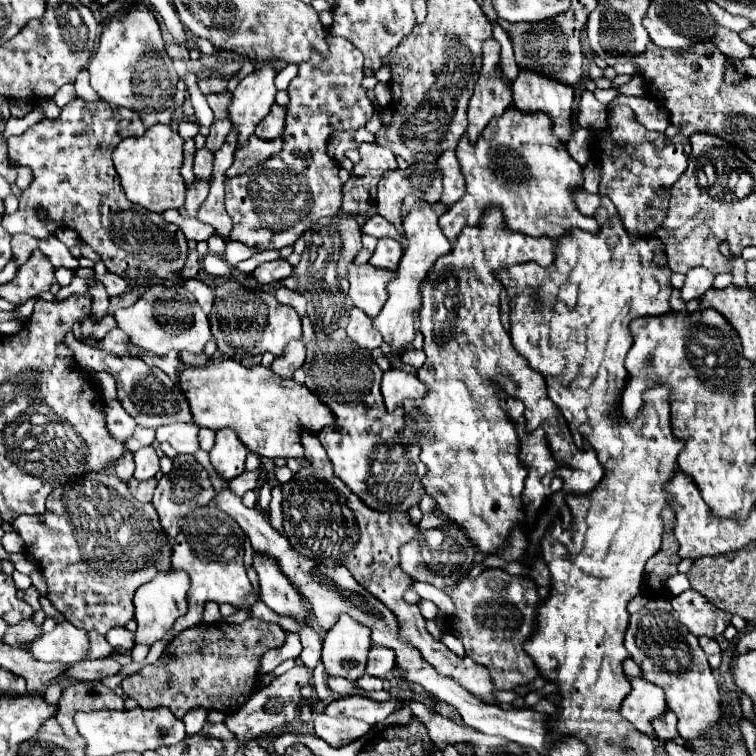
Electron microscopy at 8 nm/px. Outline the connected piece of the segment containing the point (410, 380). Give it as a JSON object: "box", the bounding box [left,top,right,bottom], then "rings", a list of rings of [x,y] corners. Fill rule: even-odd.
{"box":[382,370,428,412],"rings":[[[388,370],[382,376],[382,396],[388,412],[394,412],[408,398],[422,398],[428,394],[428,386],[424,386],[416,374],[404,370]]]}

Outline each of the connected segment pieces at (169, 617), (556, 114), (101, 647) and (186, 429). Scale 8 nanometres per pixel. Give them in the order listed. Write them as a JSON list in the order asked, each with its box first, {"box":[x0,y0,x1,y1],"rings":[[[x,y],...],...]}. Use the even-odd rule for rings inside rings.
[{"box":[134,568,190,646],"rings":[[[170,568],[168,572],[158,572],[156,578],[144,586],[138,588],[134,596],[134,606],[136,606],[136,644],[146,644],[152,646],[156,640],[162,640],[164,634],[170,630],[174,620],[178,616],[184,616],[188,612],[188,588],[190,580],[184,570]]]},{"box":[512,68,574,142],"rings":[[[518,68],[518,78],[512,84],[514,102],[524,112],[542,110],[554,122],[554,134],[568,142],[572,136],[572,102],[574,86],[560,84],[558,80],[548,80],[528,68]]]},{"box":[88,630,116,659],"rings":[[[94,630],[88,631],[90,649],[88,652],[88,659],[100,659],[110,656],[110,654],[116,654],[116,648],[112,648],[104,636],[96,634]]]},{"box":[156,424,200,454],"rings":[[[196,424],[160,426],[160,428],[156,428],[156,440],[172,444],[180,454],[194,454],[200,448]]]}]

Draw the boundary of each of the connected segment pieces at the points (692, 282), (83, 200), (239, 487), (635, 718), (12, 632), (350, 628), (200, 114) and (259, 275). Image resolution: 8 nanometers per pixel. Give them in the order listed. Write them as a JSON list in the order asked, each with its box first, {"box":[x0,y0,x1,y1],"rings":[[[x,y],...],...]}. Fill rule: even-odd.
[{"box":[680,268,714,302],"rings":[[[692,268],[692,272],[686,274],[684,286],[680,288],[682,300],[688,302],[688,300],[704,296],[704,292],[712,288],[712,282],[714,282],[714,274],[712,272],[708,272],[706,268]]]},{"box":[4,98,188,284],"rings":[[[74,98],[70,104],[66,104],[56,120],[40,120],[38,124],[30,126],[28,132],[22,136],[8,138],[8,156],[10,162],[16,166],[28,166],[34,174],[34,182],[30,188],[24,190],[24,196],[20,198],[20,208],[14,214],[4,214],[4,230],[8,234],[30,234],[38,240],[48,238],[50,232],[46,230],[46,222],[38,218],[38,210],[48,214],[50,220],[56,222],[58,228],[72,228],[78,232],[82,242],[86,242],[106,264],[106,268],[126,280],[138,280],[138,282],[150,282],[160,276],[164,276],[162,264],[152,264],[152,258],[162,258],[164,262],[170,262],[170,282],[184,284],[184,278],[180,276],[186,258],[188,258],[188,240],[184,232],[178,226],[168,226],[168,222],[156,214],[148,212],[146,208],[140,208],[132,204],[126,198],[120,178],[116,176],[114,164],[112,164],[112,152],[120,144],[120,140],[126,134],[144,134],[146,128],[140,122],[136,112],[128,112],[128,108],[112,108],[112,104],[104,104],[104,100],[98,102],[86,102],[82,98]]]},{"box":[228,470,262,496],"rings":[[[262,470],[244,472],[244,474],[236,476],[234,480],[230,480],[230,482],[228,482],[228,486],[232,488],[232,492],[234,492],[234,494],[244,496],[248,490],[254,490],[254,488],[258,486],[258,482],[260,482],[260,474],[262,474]]]},{"box":[620,678,666,736],"rings":[[[632,678],[632,692],[624,698],[620,714],[632,722],[642,734],[652,736],[654,728],[652,728],[652,720],[656,720],[656,716],[662,716],[662,712],[666,712],[666,696],[664,690],[646,682],[646,680],[638,680]]]},{"box":[2,620,40,648],"rings":[[[24,620],[16,626],[8,626],[2,640],[4,640],[4,644],[8,644],[12,648],[20,648],[20,644],[30,644],[30,640],[38,638],[38,634],[40,634],[40,628],[32,620]]]},{"box":[322,614,370,680],"rings":[[[344,614],[326,632],[322,662],[330,676],[356,680],[364,674],[368,650],[370,650],[370,630],[352,620],[348,614]]]},{"box":[186,72,214,127],"rings":[[[188,72],[188,76],[186,76],[186,87],[190,91],[190,101],[196,118],[195,124],[199,127],[209,127],[214,120],[214,115],[207,103],[206,96],[198,88],[197,78],[192,72]]]},{"box":[254,260,292,284],"rings":[[[286,260],[266,262],[266,264],[260,264],[260,266],[254,270],[254,278],[256,278],[260,284],[278,282],[278,280],[290,276],[290,274],[292,274],[292,266],[290,266]]]}]

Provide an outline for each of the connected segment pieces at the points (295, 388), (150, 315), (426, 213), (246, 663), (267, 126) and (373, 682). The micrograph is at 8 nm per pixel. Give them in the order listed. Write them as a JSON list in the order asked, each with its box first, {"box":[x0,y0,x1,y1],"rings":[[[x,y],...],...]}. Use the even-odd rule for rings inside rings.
[{"box":[178,358,334,458],"rings":[[[210,358],[204,366],[178,370],[178,386],[184,392],[194,422],[202,428],[232,428],[244,446],[266,458],[304,458],[300,424],[318,432],[334,422],[332,412],[304,384],[276,376],[264,366],[242,366],[230,358]]]},{"box":[114,284,210,354],"rings":[[[150,284],[146,288],[146,296],[138,298],[130,308],[116,310],[114,318],[118,322],[118,328],[128,334],[132,344],[154,354],[166,354],[170,350],[188,350],[192,354],[200,354],[210,338],[208,316],[198,306],[196,298],[182,286]]]},{"box":[373,200,452,352],"rings":[[[414,200],[408,202],[408,208],[404,210],[402,216],[402,226],[404,234],[408,238],[408,248],[404,250],[404,256],[400,260],[400,266],[396,270],[396,278],[388,284],[390,298],[387,299],[380,314],[373,319],[373,326],[382,335],[383,341],[390,345],[391,348],[398,348],[400,352],[408,346],[412,346],[414,334],[416,334],[416,310],[420,310],[422,305],[422,296],[420,296],[420,284],[432,270],[438,256],[448,254],[452,250],[452,244],[440,232],[438,218],[448,212],[448,206],[438,200],[432,204],[416,204]]]},{"box":[122,620,286,718],"rings":[[[246,620],[244,624],[198,624],[180,632],[172,642],[172,652],[176,652],[172,664],[144,666],[122,680],[122,690],[126,696],[134,698],[140,708],[166,706],[176,718],[182,718],[196,706],[232,714],[240,710],[256,690],[262,652],[282,646],[284,638],[286,632],[274,622]],[[176,662],[180,672],[176,672]]]},{"box":[256,104,286,140],"rings":[[[274,104],[272,112],[258,124],[256,128],[256,136],[262,140],[272,140],[278,138],[284,130],[284,116],[286,116],[286,108]]]},{"box":[358,676,383,692],"rings":[[[362,676],[358,680],[358,684],[362,684],[362,688],[366,692],[383,690],[383,680],[380,680],[380,678],[372,678],[372,676]]]}]

